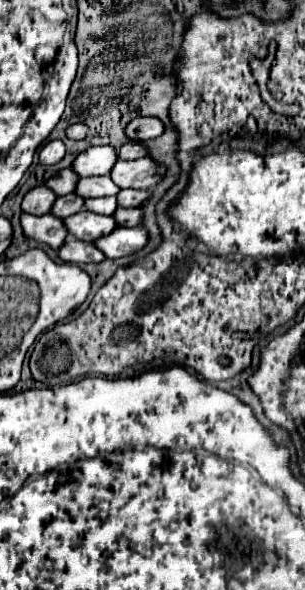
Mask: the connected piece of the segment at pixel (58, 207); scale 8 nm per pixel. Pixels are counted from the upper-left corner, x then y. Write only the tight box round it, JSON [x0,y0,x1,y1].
[51,193,83,219]

